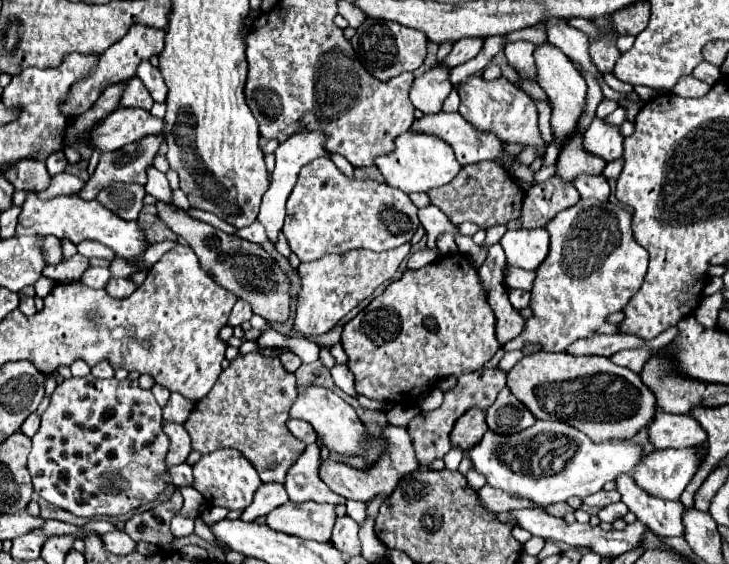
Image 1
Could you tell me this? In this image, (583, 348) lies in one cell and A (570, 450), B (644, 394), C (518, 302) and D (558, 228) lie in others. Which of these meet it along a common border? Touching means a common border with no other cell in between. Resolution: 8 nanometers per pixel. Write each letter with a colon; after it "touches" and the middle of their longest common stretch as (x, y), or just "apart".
A: apart
B: touches (586, 355)
C: apart
D: touches (577, 340)

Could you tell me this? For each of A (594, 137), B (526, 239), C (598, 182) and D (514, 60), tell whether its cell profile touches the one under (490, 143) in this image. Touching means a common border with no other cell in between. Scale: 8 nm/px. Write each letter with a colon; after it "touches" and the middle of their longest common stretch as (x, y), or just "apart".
A: apart
B: apart
C: apart
D: apart

